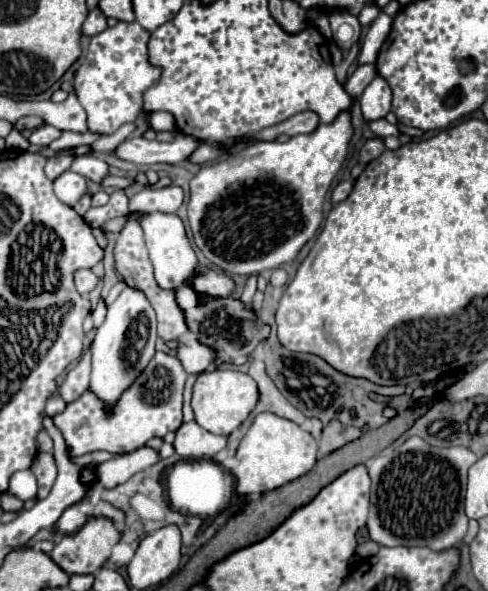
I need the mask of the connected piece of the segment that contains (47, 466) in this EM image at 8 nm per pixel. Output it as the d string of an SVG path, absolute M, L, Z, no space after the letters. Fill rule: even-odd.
M38 454L34 464L32 464L32 472L38 478L38 494L36 500L42 500L50 494L52 484L56 480L56 464L52 454Z

